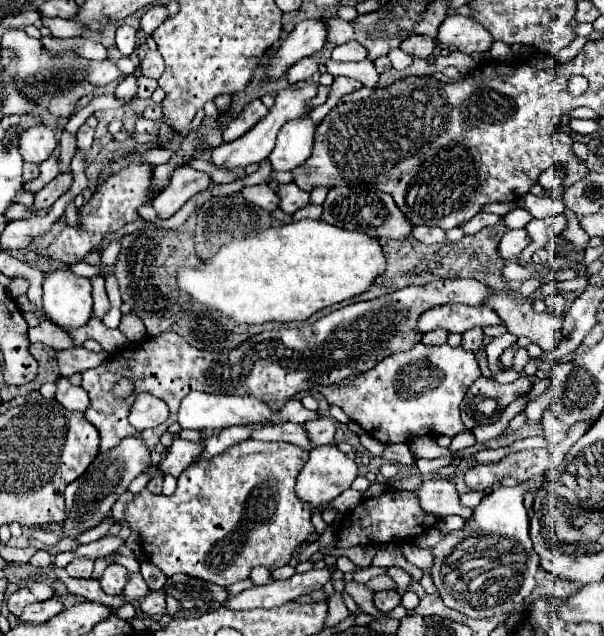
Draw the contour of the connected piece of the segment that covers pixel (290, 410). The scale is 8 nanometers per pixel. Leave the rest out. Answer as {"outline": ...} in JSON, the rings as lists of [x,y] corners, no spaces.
{"outline":[[[288,400],[284,408],[280,408],[280,416],[278,420],[272,420],[272,422],[262,422],[258,426],[264,426],[264,424],[280,424],[280,422],[298,422],[298,424],[304,424],[308,420],[316,420],[318,418],[318,412],[312,412],[312,410],[306,410],[300,402],[294,402],[294,400]]]}

